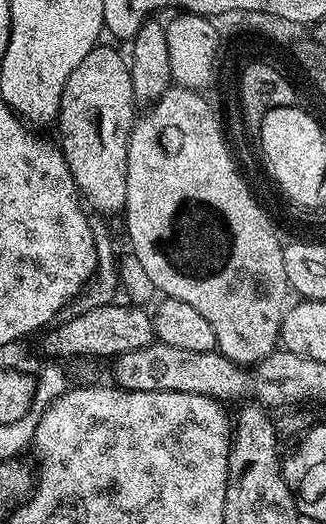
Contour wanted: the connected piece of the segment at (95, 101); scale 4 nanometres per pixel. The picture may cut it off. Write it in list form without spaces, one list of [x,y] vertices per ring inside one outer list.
[[[95,46],[72,71],[63,88],[56,127],[62,135],[60,147],[70,168],[70,175],[85,203],[90,203],[98,212],[121,213],[126,206],[126,148],[130,144],[130,133],[136,123],[136,101],[127,57],[123,53],[121,56],[114,48],[102,47]]]

